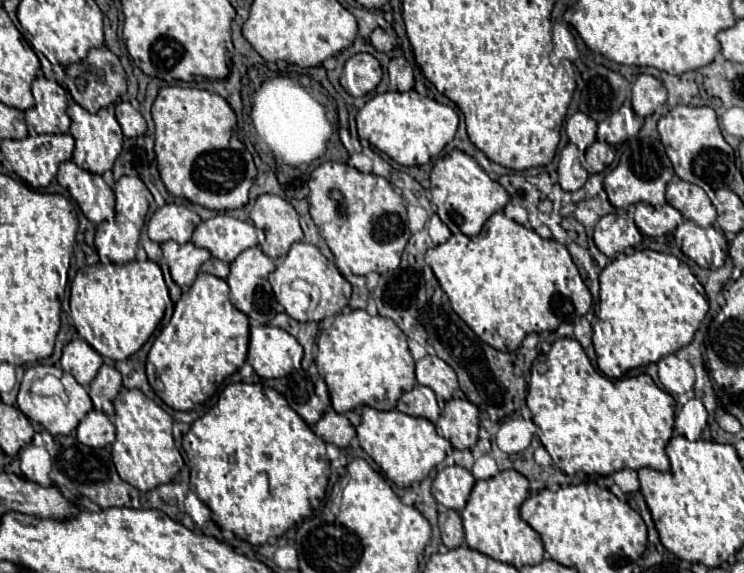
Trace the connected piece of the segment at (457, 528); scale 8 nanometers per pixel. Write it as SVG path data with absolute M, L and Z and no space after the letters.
M445 511L439 515L439 529L447 549L457 549L463 545L463 523L457 511Z

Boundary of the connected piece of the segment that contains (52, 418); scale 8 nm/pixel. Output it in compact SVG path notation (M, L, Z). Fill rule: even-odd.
M33 365L33 367L25 369L25 375L23 375L23 381L21 381L21 387L19 387L19 395L17 395L17 405L19 405L19 409L21 409L29 419L41 423L51 435L69 435L69 433L79 425L79 421L89 413L89 409L93 407L93 401L91 401L89 393L85 391L85 387L81 387L81 385L73 379L73 375L63 373L63 371L59 371L57 367ZM47 373L51 373L51 375L55 375L55 377L61 377L61 383L63 383L63 387L65 387L65 391L67 391L67 397L69 397L67 401L63 401L63 399L59 399L59 397L31 395L31 391L29 391L31 383L33 383L35 379L41 379L41 377L47 375Z

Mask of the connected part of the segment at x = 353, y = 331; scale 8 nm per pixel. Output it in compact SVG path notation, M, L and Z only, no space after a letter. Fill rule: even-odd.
M363 309L341 313L329 329L319 333L317 349L315 365L329 387L337 413L347 413L363 405L377 411L393 411L399 397L415 387L415 361L407 349L407 337L387 317L369 315Z

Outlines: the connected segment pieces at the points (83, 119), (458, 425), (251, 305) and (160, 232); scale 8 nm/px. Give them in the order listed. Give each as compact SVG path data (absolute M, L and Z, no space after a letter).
M73 103L67 109L67 115L71 119L71 135L75 139L75 153L73 153L72 161L75 161L81 169L89 171L89 173L97 173L103 175L107 169L113 167L115 159L121 153L121 145L123 145L123 133L121 127L117 123L114 114L114 107L99 109L97 113L89 113L87 109L79 107L77 103Z
M451 399L445 403L437 421L437 433L451 441L455 449L471 449L477 443L479 411L467 399Z
M251 247L245 249L233 263L231 263L231 273L227 277L227 283L231 287L231 303L245 313L249 319L257 321L257 323L269 323L271 317L275 317L279 311L283 311L283 307L277 303L273 289L267 281L269 273L275 269L275 265L271 263L271 259L267 255L263 255L263 251L259 247Z
M165 203L153 213L147 233L149 239L155 243L165 243L165 241L187 243L191 241L191 235L199 223L201 217L195 211L189 211L183 205Z

